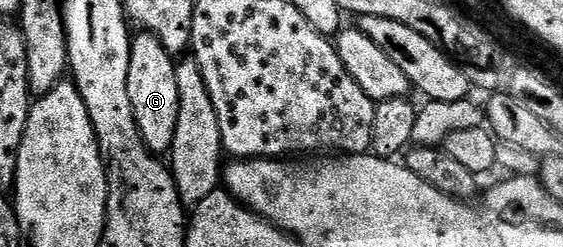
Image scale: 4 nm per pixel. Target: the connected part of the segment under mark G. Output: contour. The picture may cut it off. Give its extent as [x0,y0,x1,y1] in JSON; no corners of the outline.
[128,32,180,155]

